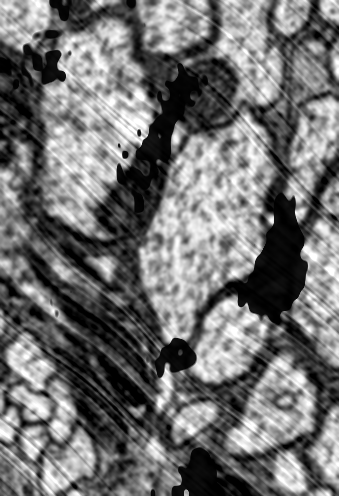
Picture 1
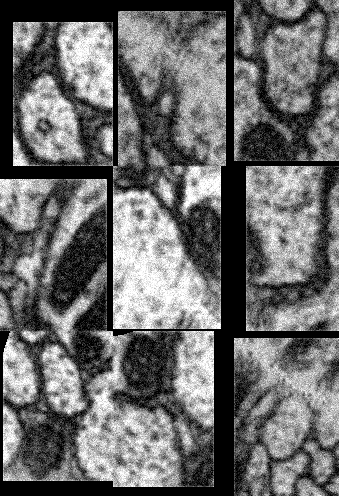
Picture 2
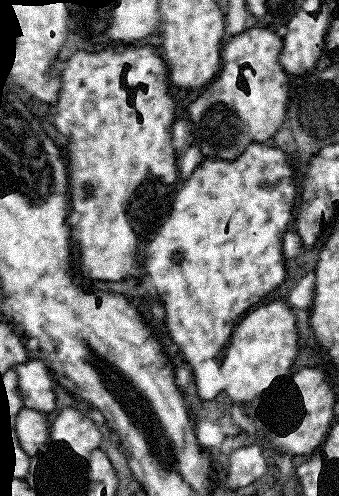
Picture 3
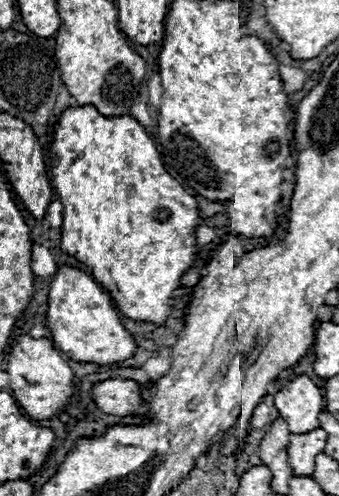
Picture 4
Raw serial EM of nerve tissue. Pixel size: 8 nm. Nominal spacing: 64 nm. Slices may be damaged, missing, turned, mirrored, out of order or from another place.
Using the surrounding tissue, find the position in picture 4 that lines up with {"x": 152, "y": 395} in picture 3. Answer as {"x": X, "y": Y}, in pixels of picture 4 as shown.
{"x": 221, "y": 313}

